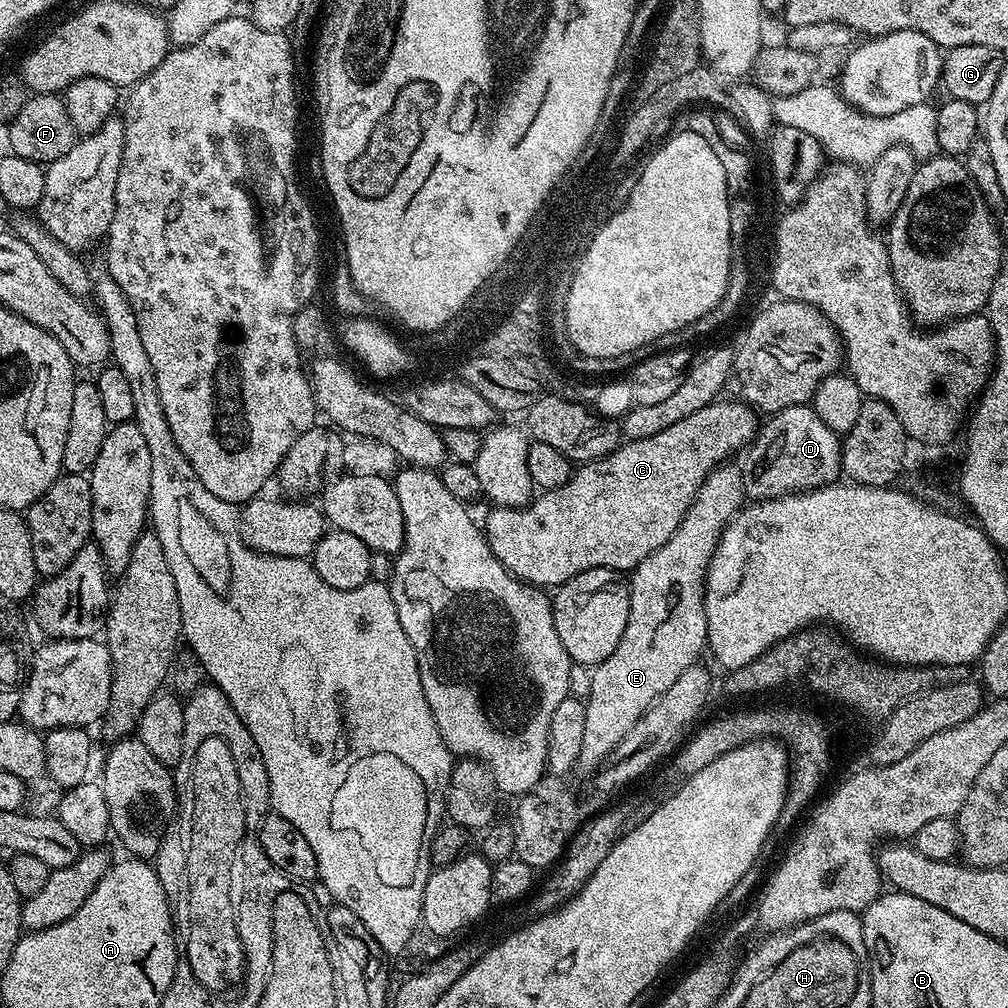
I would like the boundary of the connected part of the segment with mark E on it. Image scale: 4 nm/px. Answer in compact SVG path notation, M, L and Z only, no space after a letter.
M733 462L717 463L716 467L713 468L711 472L709 472L708 477L706 477L706 479L702 482L702 486L698 490L698 494L694 497L694 499L692 499L692 504L688 508L688 513L686 513L686 515L684 515L684 517L682 518L682 522L678 526L678 530L674 530L674 534L672 535L672 537L669 538L669 540L667 540L666 543L664 543L662 546L658 546L658 550L654 550L654 554L650 554L646 558L642 558L642 562L638 562L638 566L636 568L631 569L630 577L632 576L632 580L630 579L630 583L628 584L628 597L630 598L630 618L626 622L626 630L622 630L622 642L618 642L618 647L614 650L614 654L610 654L610 658L606 658L604 661L602 661L601 664L595 665L595 667L591 669L592 681L590 682L590 690L588 696L583 701L585 706L586 724L585 734L583 735L582 739L581 754L578 763L581 769L583 767L584 768L594 767L593 769L595 769L597 765L599 765L602 761L605 761L612 754L612 752L615 751L616 744L618 742L622 742L622 738L626 738L626 734L630 734L630 730L634 727L634 725L637 724L637 722L639 722L639 720L642 717L644 717L644 712L647 710L647 708L650 707L650 705L653 704L653 702L655 702L655 700L658 699L658 697L660 697L660 695L663 694L663 692L665 692L666 690L670 690L670 686L674 686L674 682L678 682L679 676L682 675L682 670L686 670L688 667L691 666L691 664L697 663L697 661L701 659L699 656L702 655L703 652L705 655L706 641L708 638L708 627L706 626L706 610L704 609L704 578L705 576L708 575L708 563L712 561L712 554L716 549L718 542L720 541L720 535L724 533L724 525L730 523L733 516L735 516L736 513L740 511L740 509L744 506L746 502L746 493L744 490L744 469L743 467L741 467L739 463L736 464L732 463Z

